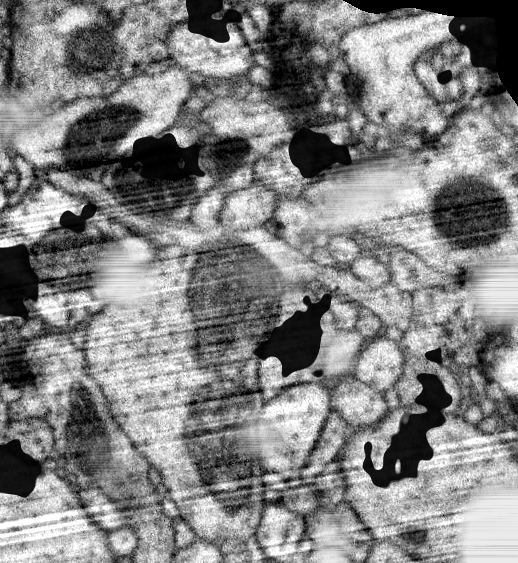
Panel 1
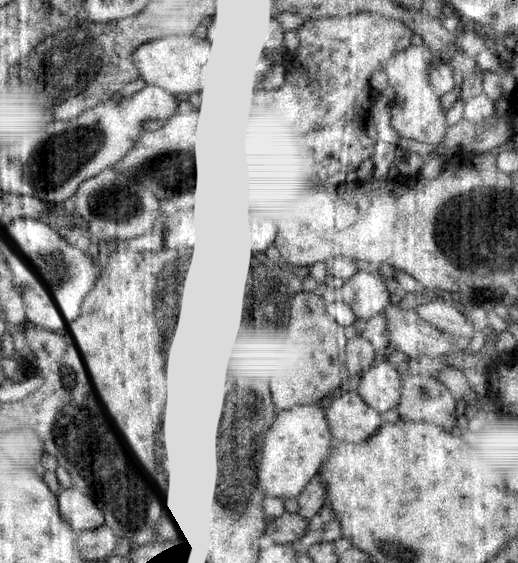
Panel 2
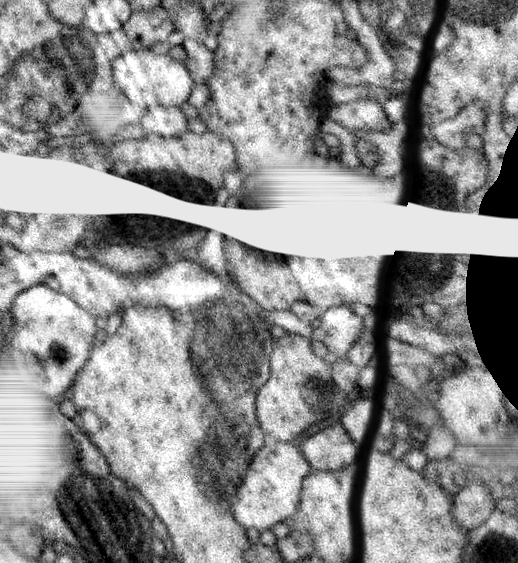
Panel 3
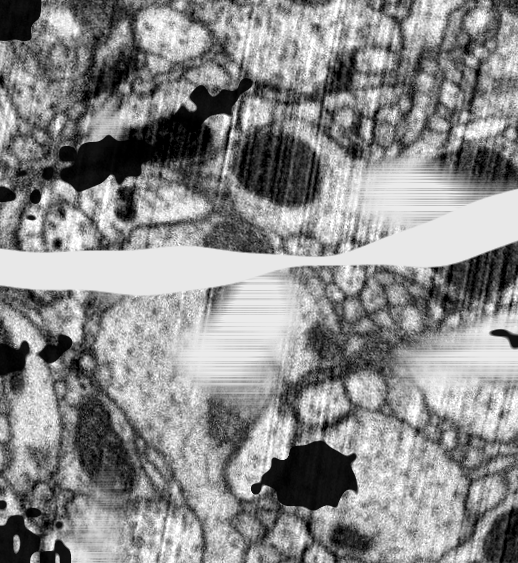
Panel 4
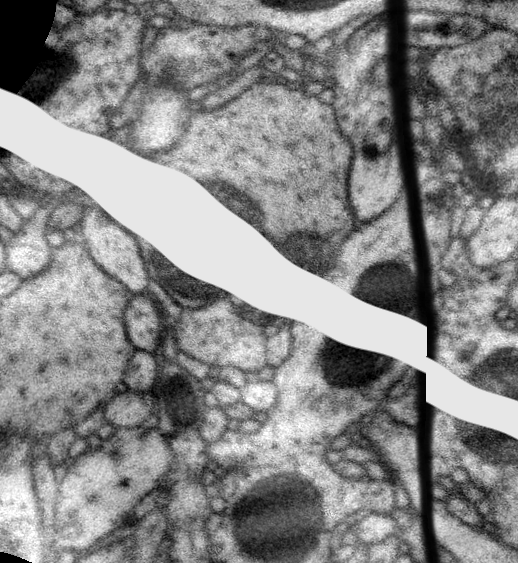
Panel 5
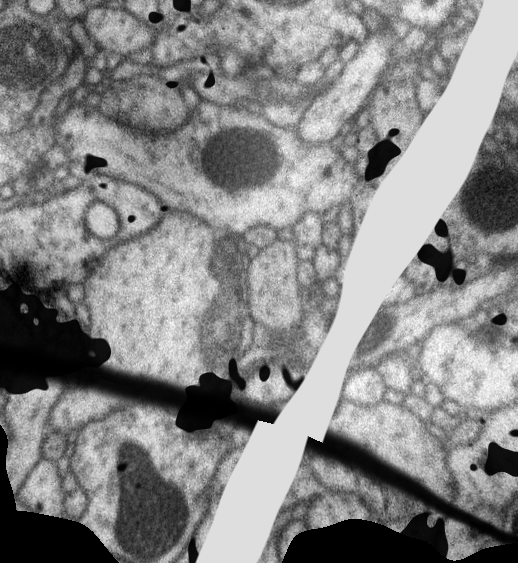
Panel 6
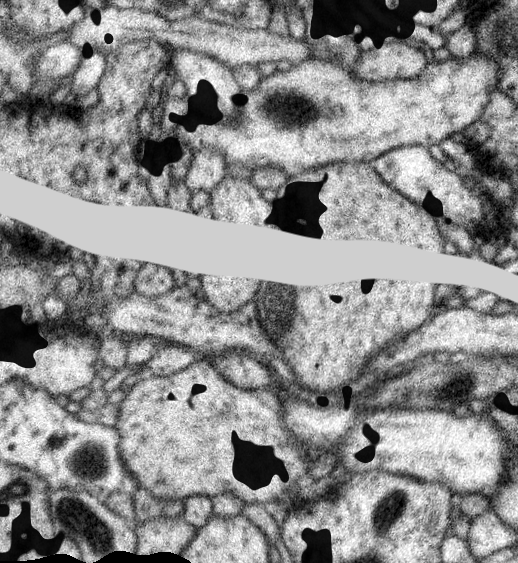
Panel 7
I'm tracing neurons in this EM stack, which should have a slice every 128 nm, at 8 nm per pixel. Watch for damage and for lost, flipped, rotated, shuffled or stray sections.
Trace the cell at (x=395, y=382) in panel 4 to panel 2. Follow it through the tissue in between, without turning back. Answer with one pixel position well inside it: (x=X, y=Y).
(x=423, y=398)

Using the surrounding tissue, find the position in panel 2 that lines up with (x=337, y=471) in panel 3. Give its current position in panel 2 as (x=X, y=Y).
(x=345, y=437)

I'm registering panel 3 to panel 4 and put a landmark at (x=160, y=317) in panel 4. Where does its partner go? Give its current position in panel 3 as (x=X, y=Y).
(x=144, y=362)

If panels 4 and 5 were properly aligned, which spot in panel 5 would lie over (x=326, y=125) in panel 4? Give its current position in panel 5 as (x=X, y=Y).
(x=389, y=402)

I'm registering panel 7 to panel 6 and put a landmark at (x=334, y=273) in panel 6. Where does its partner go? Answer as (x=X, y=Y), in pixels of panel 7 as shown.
(x=165, y=272)

